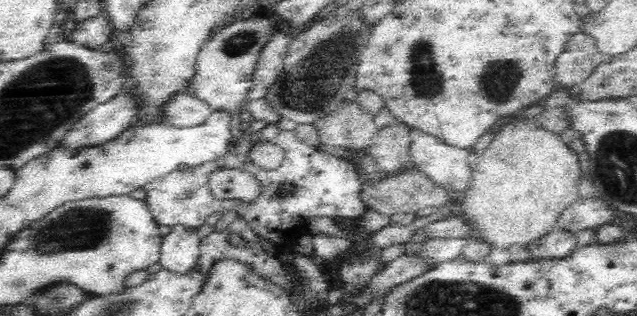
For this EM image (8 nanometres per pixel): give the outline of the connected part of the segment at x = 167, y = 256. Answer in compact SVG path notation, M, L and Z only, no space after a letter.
M176 225L164 230L160 247L160 264L177 273L189 271L199 257L197 228Z

